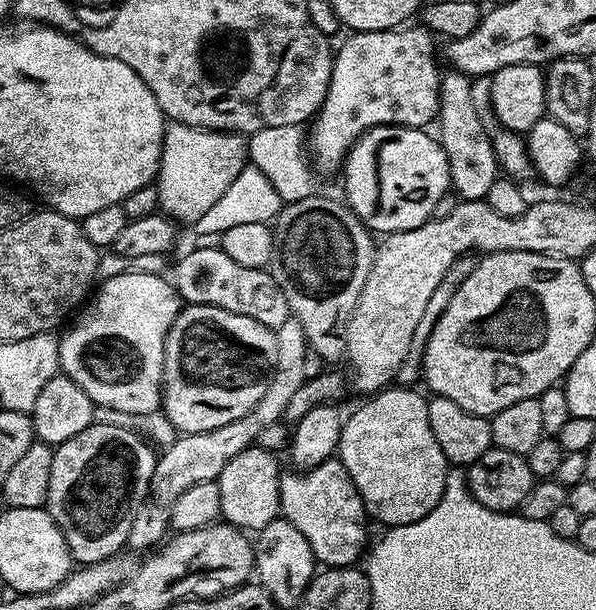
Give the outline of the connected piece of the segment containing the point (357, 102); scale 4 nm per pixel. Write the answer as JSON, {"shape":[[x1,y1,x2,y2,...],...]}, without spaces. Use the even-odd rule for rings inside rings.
{"shape":[[424,27,409,28,380,29,366,33,357,31,342,43,341,50,336,50,329,90,324,103,317,110,317,116,312,118,313,130,307,133,307,153,314,170,322,174,333,173,336,169,338,172,344,166,345,156,352,145,376,125,425,127,429,120,432,122,438,116,442,70,437,69,437,61,433,58,435,37]]}

